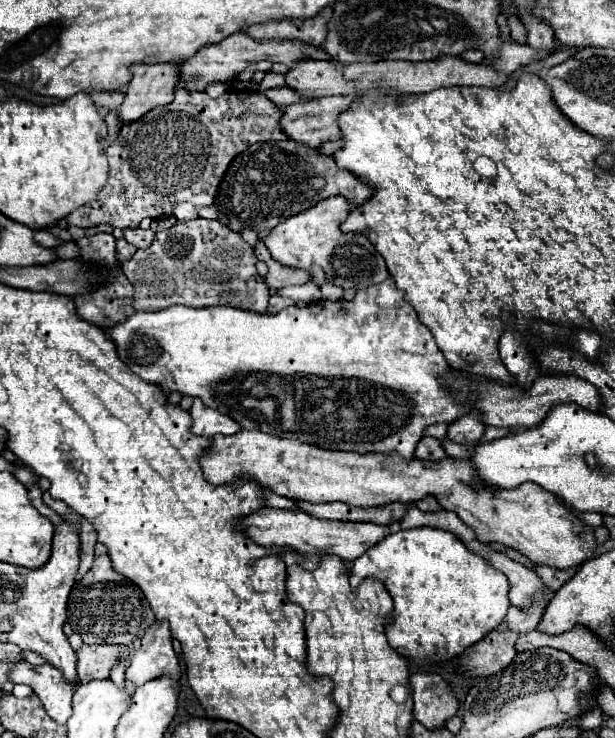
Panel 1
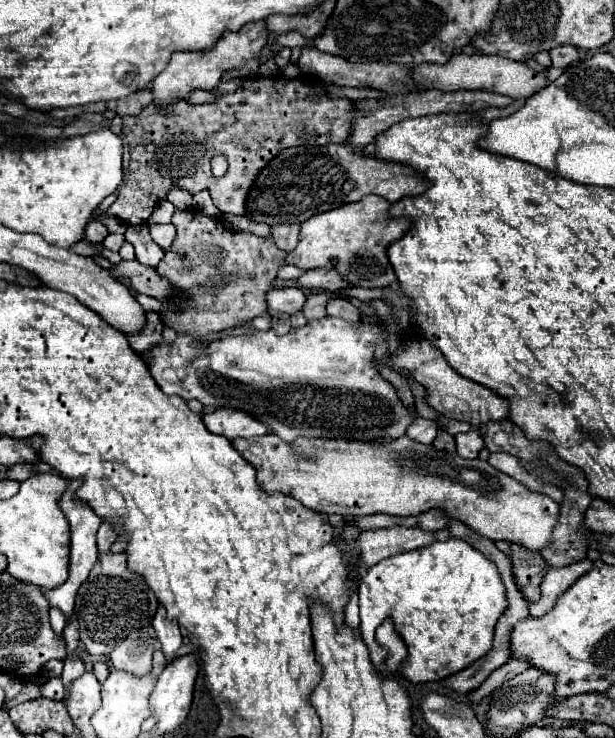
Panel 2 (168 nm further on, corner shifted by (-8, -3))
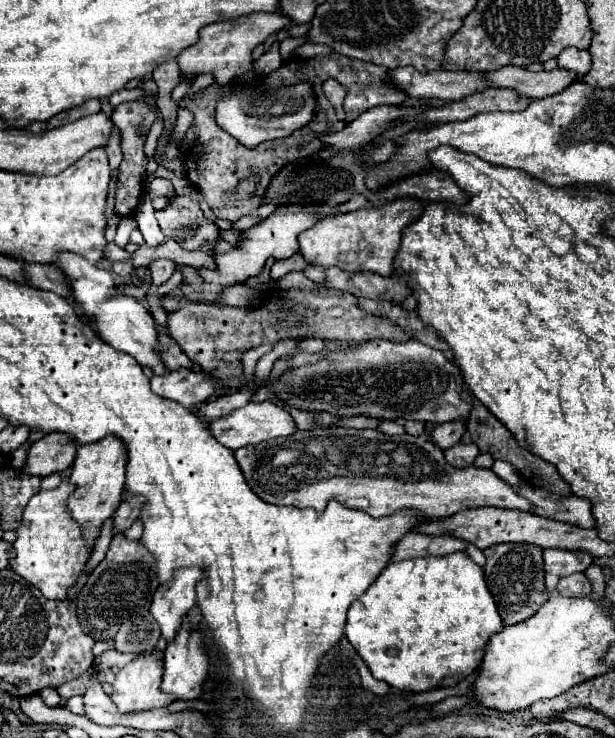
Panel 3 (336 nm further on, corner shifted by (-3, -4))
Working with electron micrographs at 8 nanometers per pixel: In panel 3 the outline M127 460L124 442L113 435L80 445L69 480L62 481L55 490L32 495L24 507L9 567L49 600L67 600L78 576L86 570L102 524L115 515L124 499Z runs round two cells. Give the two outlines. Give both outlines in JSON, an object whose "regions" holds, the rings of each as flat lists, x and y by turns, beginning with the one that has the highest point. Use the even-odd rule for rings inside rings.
{"regions":[[[101,438,98,442,80,445,76,453,69,477,70,483,77,485,77,490,68,497,69,513,73,521,81,526,85,542,93,545,98,538,102,524,115,515,116,509,124,499,125,472,128,452,120,438]],[[62,481,55,490,41,490,32,495,17,527,18,538,12,543,14,556,9,567,21,578,38,588,49,600,67,600,70,589,90,560,93,545,85,542,81,526,73,521,69,513,68,497,77,490,77,485]]]}

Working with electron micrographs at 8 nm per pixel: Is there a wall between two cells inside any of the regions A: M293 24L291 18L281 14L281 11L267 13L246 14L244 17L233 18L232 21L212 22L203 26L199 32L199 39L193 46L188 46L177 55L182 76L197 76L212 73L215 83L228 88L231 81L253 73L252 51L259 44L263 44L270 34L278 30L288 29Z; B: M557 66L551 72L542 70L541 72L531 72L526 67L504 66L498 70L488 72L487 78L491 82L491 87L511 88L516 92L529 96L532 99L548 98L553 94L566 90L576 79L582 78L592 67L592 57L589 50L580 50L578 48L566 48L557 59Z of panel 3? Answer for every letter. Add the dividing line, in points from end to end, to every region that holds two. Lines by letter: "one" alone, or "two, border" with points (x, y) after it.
A: one
B: two, border (558, 67), (571, 69), (580, 77)

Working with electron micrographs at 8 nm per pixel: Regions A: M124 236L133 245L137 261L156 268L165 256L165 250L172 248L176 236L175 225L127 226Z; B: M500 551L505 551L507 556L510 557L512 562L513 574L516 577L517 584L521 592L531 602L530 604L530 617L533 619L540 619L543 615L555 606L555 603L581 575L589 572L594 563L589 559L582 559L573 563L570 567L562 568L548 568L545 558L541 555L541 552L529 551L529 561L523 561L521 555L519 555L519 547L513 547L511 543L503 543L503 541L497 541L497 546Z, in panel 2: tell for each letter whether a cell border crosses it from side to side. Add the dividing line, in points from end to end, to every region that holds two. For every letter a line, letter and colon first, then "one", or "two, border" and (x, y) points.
A: two, border (148, 226), (150, 236), (164, 250)
B: two, border (548, 568), (542, 576), (538, 599), (531, 603)

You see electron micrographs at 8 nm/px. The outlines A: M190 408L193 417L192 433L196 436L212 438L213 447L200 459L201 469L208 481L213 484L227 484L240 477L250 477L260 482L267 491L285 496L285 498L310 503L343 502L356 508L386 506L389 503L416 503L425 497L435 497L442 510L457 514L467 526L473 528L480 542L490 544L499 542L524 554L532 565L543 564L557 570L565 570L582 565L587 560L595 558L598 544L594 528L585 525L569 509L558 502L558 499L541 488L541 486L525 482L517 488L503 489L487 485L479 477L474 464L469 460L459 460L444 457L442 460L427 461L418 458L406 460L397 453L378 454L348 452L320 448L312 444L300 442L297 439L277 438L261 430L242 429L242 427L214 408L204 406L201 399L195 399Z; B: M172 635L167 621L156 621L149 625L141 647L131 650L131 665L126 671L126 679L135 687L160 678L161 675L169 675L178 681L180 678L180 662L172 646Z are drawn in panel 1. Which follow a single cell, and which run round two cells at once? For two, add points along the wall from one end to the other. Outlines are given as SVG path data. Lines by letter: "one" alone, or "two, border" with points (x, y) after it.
A: two, border (242, 429), (230, 435), (216, 434), (212, 438)
B: one

